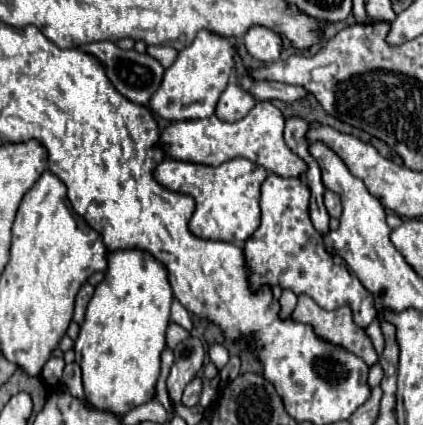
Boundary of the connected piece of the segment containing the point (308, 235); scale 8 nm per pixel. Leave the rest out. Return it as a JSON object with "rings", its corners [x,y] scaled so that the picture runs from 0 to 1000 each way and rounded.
{"rings":[[[634,409],[629,428],[619,433],[615,532],[577,579],[577,602],[591,631],[591,668],[596,678],[610,678],[615,668],[662,668],[667,678],[686,678],[695,692],[728,692],[771,729],[794,729],[827,715],[837,758],[851,772],[870,772],[889,748],[884,706],[861,682],[851,659],[827,645],[818,626],[790,621],[785,602],[766,588],[761,555],[742,541],[728,504],[733,456],[728,433],[709,419]]]}

